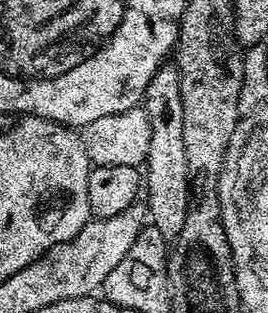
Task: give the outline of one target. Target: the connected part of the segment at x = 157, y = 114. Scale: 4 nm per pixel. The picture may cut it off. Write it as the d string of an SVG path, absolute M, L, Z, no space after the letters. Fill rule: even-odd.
M173 63L163 64L156 74L152 74L152 82L146 87L144 107L152 126L144 165L144 204L148 209L149 223L160 230L166 241L173 242L190 209L190 175L188 158L184 154L184 106L180 98L178 69Z

